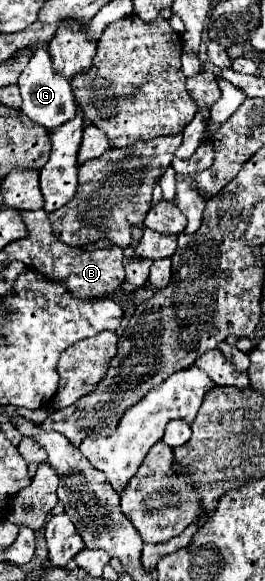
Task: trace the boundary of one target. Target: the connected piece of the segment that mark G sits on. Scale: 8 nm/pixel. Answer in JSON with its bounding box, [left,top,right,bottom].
[20,49,78,129]

